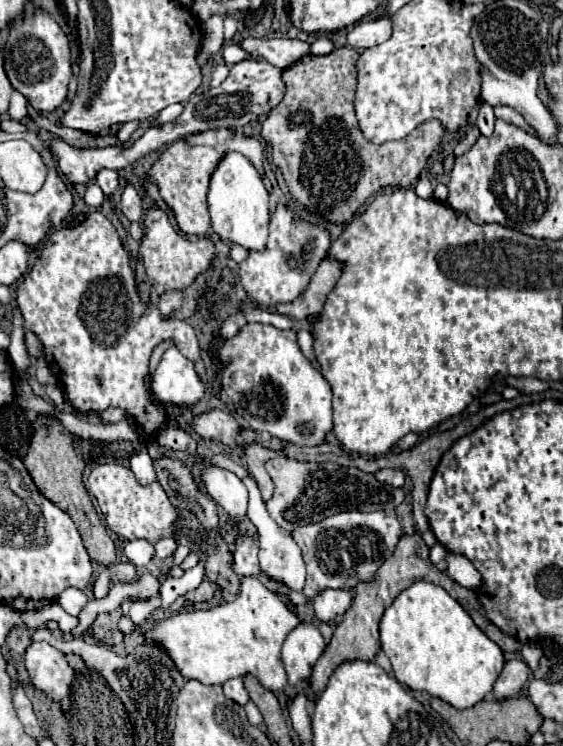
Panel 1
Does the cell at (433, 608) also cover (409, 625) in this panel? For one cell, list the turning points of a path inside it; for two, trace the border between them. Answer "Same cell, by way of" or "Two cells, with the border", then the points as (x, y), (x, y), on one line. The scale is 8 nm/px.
Same cell, by way of (423, 616)

